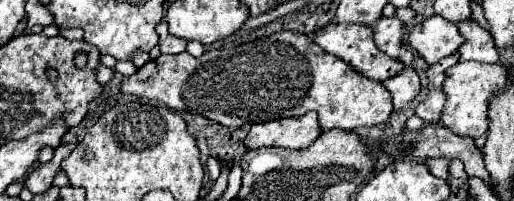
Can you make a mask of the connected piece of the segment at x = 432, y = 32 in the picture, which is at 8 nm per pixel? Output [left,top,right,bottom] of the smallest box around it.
[409,16,463,64]

